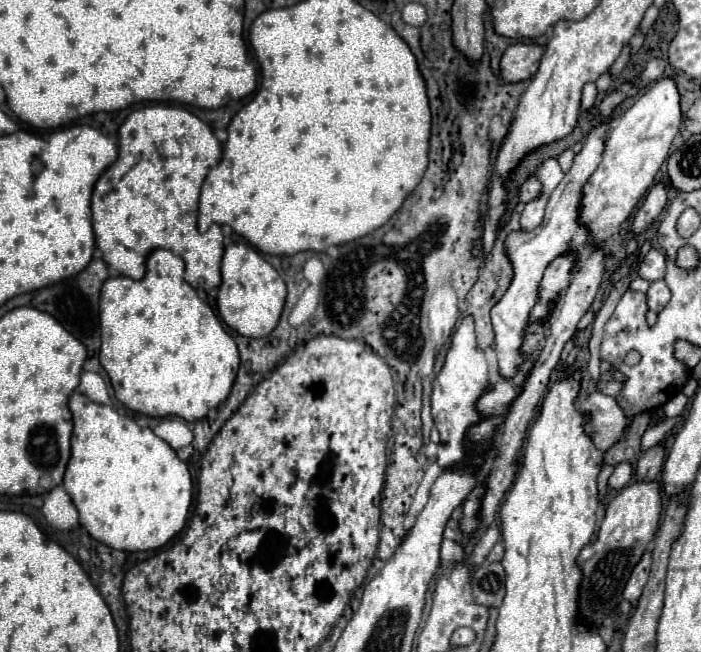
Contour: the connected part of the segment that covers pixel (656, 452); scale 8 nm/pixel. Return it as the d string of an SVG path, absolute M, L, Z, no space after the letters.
M653 446L649 450L643 452L643 456L639 458L637 462L637 468L635 468L635 478L639 482L649 482L649 480L655 480L657 474L661 472L661 466L663 466L663 460L665 460L665 450L661 446Z

